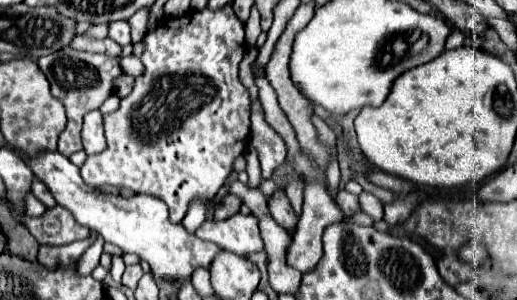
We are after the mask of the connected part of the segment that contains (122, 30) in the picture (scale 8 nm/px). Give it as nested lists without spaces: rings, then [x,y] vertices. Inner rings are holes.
[[[125,20],[113,22],[111,28],[109,28],[109,38],[115,40],[119,46],[131,44],[131,38],[129,38],[129,22],[125,22]]]

